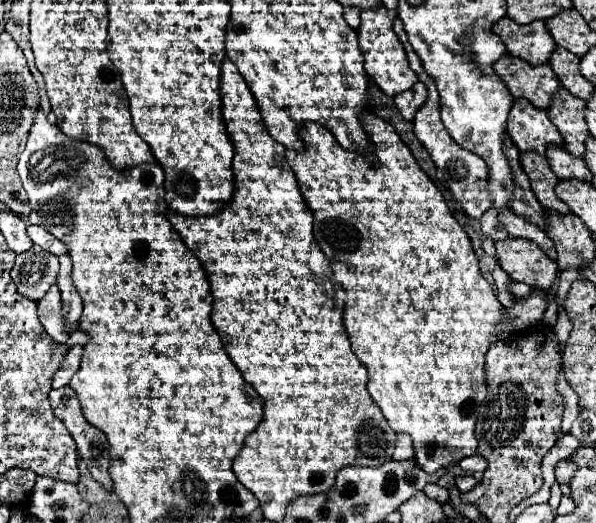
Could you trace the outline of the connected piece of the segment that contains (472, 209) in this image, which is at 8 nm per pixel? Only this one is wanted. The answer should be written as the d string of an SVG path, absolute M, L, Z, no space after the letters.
M400 19L394 21L394 31L396 31L398 39L402 41L402 45L406 49L406 55L408 55L412 71L418 75L418 79L428 89L428 101L426 101L426 105L422 105L422 109L416 113L416 119L414 119L414 133L416 133L418 141L424 145L424 149L430 153L436 169L440 171L442 181L448 185L448 189L452 191L454 199L460 203L462 211L472 219L480 219L492 207L492 197L490 197L490 191L488 191L488 181L490 181L488 165L486 165L486 161L482 161L482 157L478 157L478 155L474 155L474 153L470 153L466 149L460 149L460 145L450 137L450 133L446 131L446 127L444 127L444 123L440 119L440 99L438 99L436 85L434 85L432 77L424 71L424 67L420 63L420 57L414 53L412 45L408 43L408 37L406 37L406 31L404 31Z

